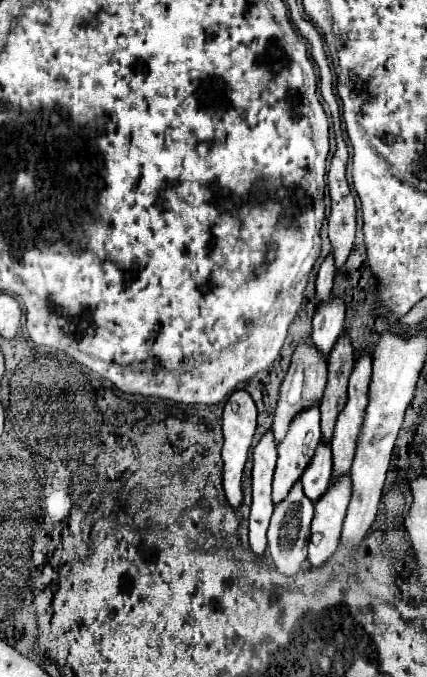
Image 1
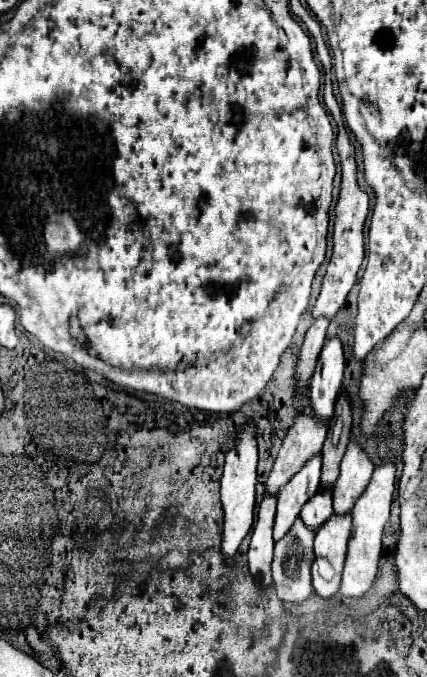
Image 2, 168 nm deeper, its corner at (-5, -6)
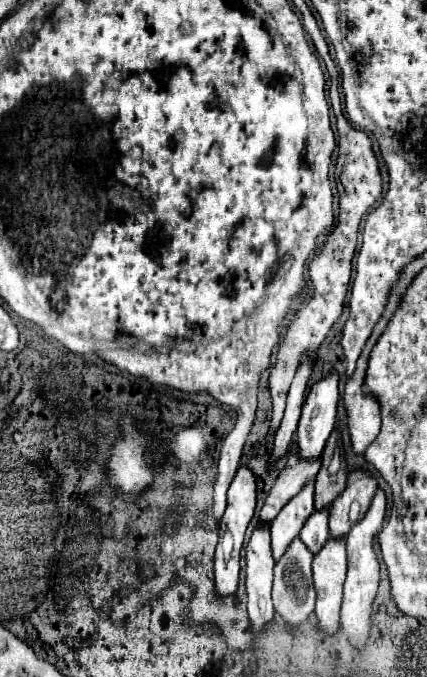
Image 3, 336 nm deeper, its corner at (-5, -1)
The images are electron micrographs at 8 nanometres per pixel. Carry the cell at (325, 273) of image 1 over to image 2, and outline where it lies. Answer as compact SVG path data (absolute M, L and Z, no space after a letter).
M317 317L313 319L313 325L309 327L307 335L305 335L305 341L301 345L301 351L299 351L299 363L297 363L297 373L295 373L295 379L297 379L297 391L305 391L305 387L309 385L311 381L311 375L313 375L313 367L317 363L317 355L323 347L323 341L325 341L325 335L327 335L327 327L329 327L329 319L325 317Z

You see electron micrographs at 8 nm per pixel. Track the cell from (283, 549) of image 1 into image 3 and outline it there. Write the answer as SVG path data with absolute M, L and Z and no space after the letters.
M295 538L293 546L289 546L285 558L275 564L275 580L273 580L273 604L277 614L289 624L289 626L299 626L303 620L309 618L315 606L315 590L313 590L313 580L311 580L311 560L313 556L309 550L305 550L305 544Z

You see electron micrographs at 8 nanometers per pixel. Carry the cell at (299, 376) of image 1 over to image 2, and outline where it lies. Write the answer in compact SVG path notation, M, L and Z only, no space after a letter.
M311 409L299 411L283 439L271 475L265 483L265 489L277 493L279 487L285 485L293 477L293 473L301 469L301 463L305 463L305 459L311 459L321 451L325 435L327 435L325 419L317 417Z

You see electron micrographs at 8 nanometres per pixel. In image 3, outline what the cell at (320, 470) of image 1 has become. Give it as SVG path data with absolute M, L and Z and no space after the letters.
M315 510L309 520L305 522L299 538L305 542L305 546L309 548L311 554L317 554L329 540L329 526L327 526L327 520L329 520L329 510Z

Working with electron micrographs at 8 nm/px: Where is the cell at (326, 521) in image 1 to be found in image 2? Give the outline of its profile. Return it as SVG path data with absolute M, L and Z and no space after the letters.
M331 515L325 527L315 535L315 561L313 561L313 587L321 597L333 597L339 591L341 571L351 535L351 515Z

